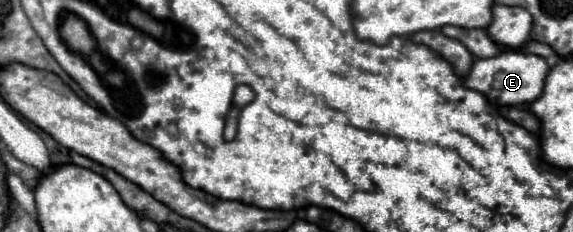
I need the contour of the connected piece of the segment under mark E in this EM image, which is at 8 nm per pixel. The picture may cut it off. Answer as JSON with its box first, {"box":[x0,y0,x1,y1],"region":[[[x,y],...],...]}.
{"box":[462,51,548,105],"region":[[[504,51],[490,59],[476,59],[470,73],[462,79],[464,87],[482,93],[490,103],[496,105],[526,105],[540,97],[548,63],[538,55],[526,55],[522,51]]]}

